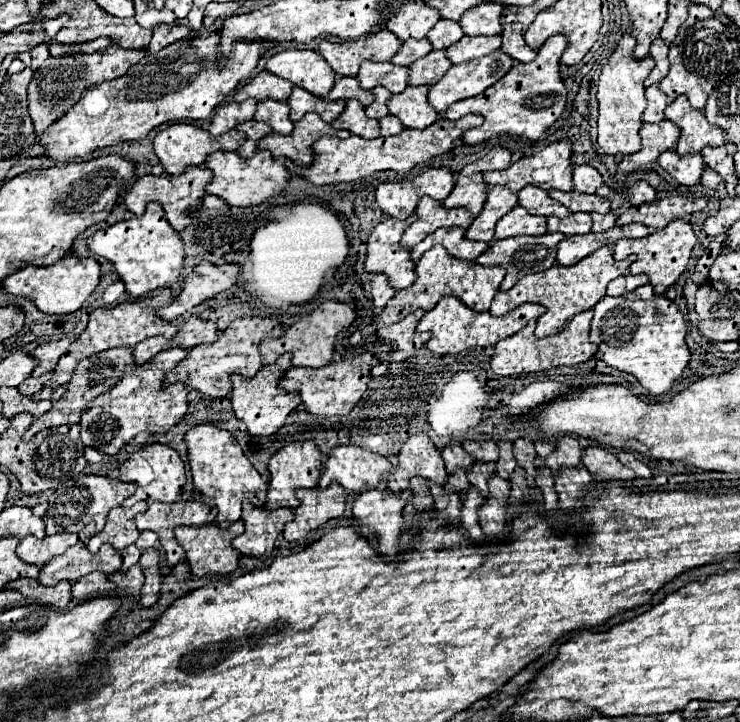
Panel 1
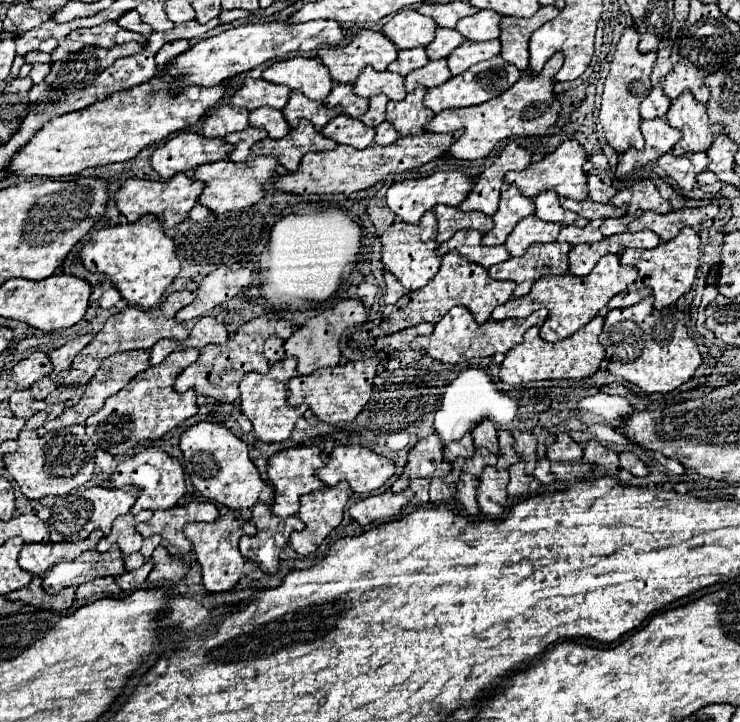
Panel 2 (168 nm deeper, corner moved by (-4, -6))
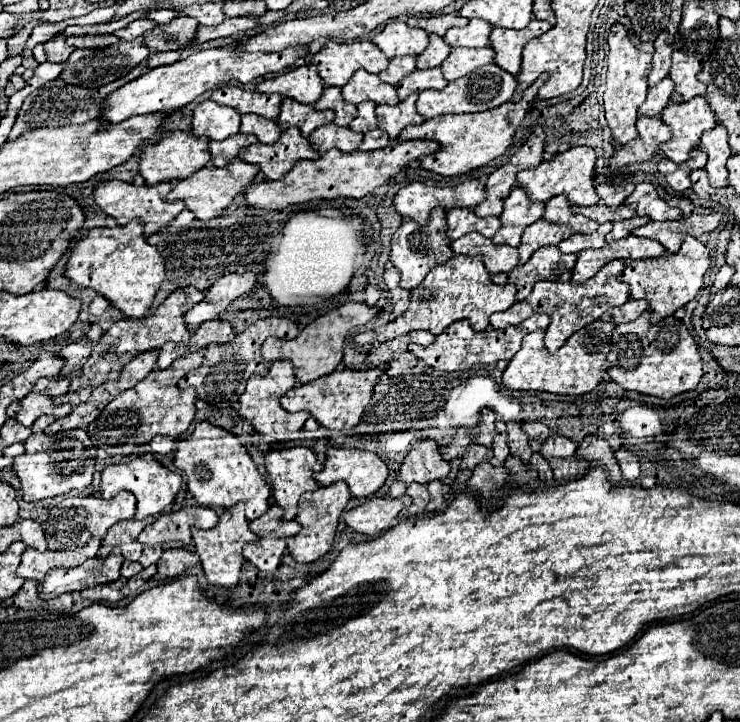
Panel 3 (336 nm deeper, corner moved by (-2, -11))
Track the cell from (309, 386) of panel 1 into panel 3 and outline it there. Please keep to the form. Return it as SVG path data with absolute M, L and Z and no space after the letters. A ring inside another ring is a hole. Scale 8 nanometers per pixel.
M343 369L343 371L333 371L327 377L309 381L305 385L295 387L293 391L287 391L281 397L281 407L285 411L297 413L297 411L309 411L323 427L327 429L353 429L365 407L371 401L373 387L383 375L381 369L367 369L367 371L353 371L353 369Z

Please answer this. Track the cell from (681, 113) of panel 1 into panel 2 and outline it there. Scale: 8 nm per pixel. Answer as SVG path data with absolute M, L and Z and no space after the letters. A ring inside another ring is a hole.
M681 94L673 100L667 112L667 122L683 132L683 138L671 150L675 156L685 152L707 152L713 144L713 136L723 134L723 126L709 124L707 108L691 94Z

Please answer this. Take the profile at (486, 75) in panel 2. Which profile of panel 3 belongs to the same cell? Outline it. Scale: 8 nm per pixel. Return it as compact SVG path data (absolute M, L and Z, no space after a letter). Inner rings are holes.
M491 63L491 65L479 67L477 71L473 71L467 77L461 77L461 79L455 79L455 81L447 83L447 87L441 89L441 91L431 91L431 89L421 91L419 99L417 99L417 111L421 113L423 119L433 119L433 117L445 115L445 113L489 111L489 109L495 109L495 107L507 103L511 99L513 91L515 91L515 87L517 87L515 77L505 73L495 63Z

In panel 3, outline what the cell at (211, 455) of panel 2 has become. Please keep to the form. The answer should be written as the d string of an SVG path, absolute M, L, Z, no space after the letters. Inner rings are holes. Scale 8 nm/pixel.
M199 423L189 439L179 441L175 451L175 467L181 469L187 477L187 489L193 493L199 505L205 507L233 507L243 501L247 507L247 519L253 521L261 517L269 509L271 489L263 475L257 471L253 459L247 449L239 443L239 439L225 431L223 427L215 427L211 423Z

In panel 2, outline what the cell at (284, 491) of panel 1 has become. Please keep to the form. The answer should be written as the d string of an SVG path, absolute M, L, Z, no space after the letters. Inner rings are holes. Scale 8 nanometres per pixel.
M293 446L269 458L269 480L275 490L275 502L271 510L275 516L287 518L297 514L300 507L299 496L323 488L323 482L315 476L319 468L323 468L323 460L321 460L321 450L317 446Z

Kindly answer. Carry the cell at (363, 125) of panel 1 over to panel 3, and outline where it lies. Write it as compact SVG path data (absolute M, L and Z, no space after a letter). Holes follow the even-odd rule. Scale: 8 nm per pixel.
M329 123L329 125L317 127L307 139L309 139L311 147L319 153L325 153L333 147L339 149L339 151L351 153L359 147L359 143L363 139L363 133L355 133L349 127L339 127L335 123Z

